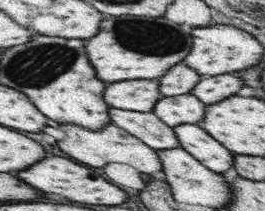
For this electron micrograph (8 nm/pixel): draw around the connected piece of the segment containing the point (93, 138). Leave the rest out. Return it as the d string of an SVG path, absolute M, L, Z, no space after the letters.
M60 124L60 128L66 132L64 140L70 140L74 144L72 148L62 148L62 150L70 158L74 158L74 160L78 160L82 164L90 164L94 168L102 168L108 162L120 162L120 164L133 166L140 172L156 177L162 174L162 163L156 152L150 146L142 144L135 136L128 134L122 128L118 128L118 126L110 124L110 128L102 128L102 130L96 130L96 132L86 130L82 126L74 126L74 124Z

